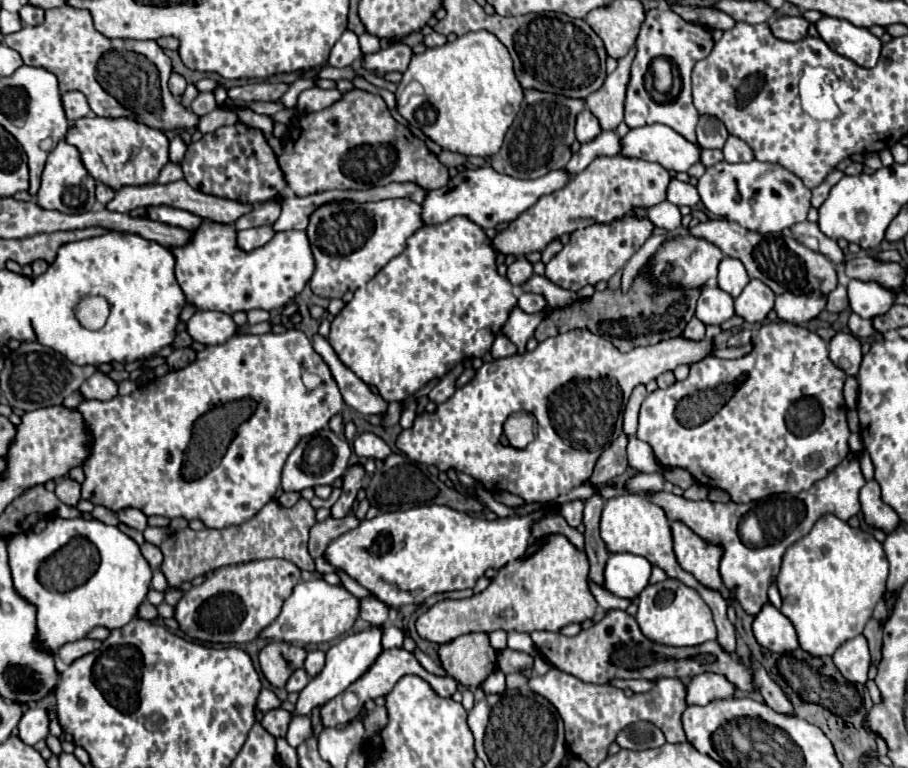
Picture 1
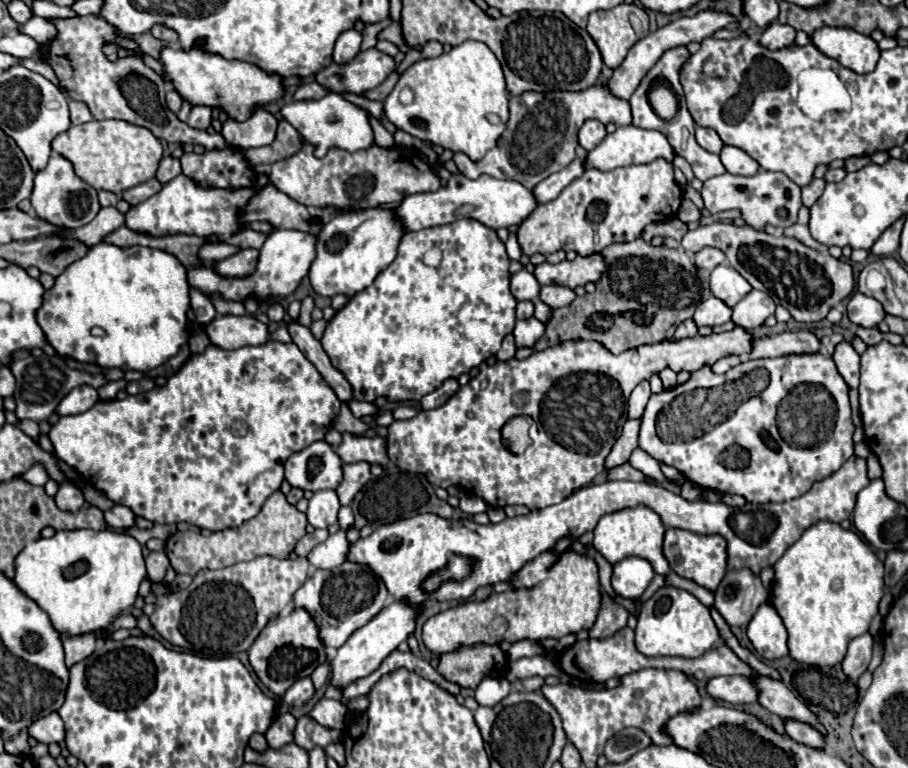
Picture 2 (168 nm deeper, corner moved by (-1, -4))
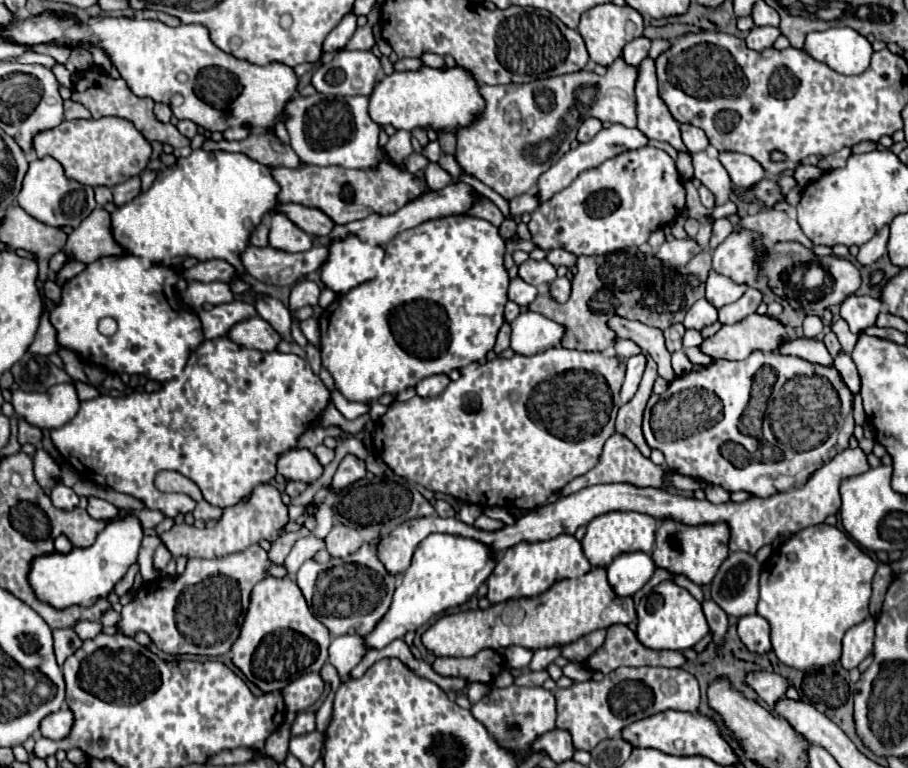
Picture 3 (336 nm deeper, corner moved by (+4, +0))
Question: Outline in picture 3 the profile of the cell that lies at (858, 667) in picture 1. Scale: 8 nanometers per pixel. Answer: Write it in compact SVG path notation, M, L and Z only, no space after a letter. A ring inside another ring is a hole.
M867 618L865 622L847 630L843 638L843 656L841 666L845 670L857 668L867 654L873 650L873 634L875 634L875 620Z

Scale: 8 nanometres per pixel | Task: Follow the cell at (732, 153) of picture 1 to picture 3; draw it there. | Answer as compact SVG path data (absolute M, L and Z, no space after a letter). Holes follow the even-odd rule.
M721 152L719 162L729 172L735 186L751 186L765 176L765 170L757 160L739 152Z

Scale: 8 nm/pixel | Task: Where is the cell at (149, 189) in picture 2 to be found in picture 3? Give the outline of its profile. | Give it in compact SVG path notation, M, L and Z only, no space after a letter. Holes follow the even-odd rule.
M133 176L133 178L125 180L123 184L117 184L111 190L113 190L113 202L117 206L127 204L129 200L133 200L133 198L137 198L141 194L141 178L139 176Z

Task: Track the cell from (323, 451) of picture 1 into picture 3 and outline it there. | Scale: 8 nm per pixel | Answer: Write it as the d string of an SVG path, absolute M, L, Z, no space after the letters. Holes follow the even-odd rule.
M295 448L285 452L277 462L277 472L287 480L299 480L305 484L315 482L323 474L323 466L317 456L307 448Z

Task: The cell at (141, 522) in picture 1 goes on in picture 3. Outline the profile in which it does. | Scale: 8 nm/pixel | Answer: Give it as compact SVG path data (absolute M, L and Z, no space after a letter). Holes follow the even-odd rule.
M89 498L89 506L87 506L87 512L89 516L93 518L101 518L101 520L109 520L113 516L117 516L117 508L107 502L107 500L101 500L101 498Z

